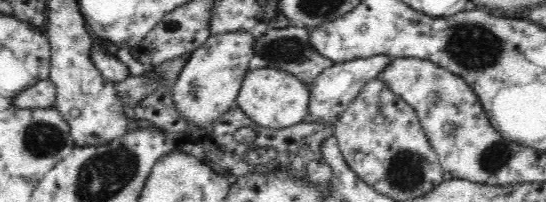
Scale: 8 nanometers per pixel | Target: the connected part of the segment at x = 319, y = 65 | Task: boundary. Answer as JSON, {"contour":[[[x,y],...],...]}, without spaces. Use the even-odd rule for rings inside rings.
{"contour":[[[289,25],[287,28],[269,28],[265,30],[265,34],[259,34],[257,28],[253,32],[257,36],[255,36],[255,58],[251,60],[251,66],[248,66],[251,70],[261,68],[261,60],[265,60],[267,67],[284,70],[310,86],[325,69],[333,66],[333,61],[321,56],[311,45],[309,28]]]}

